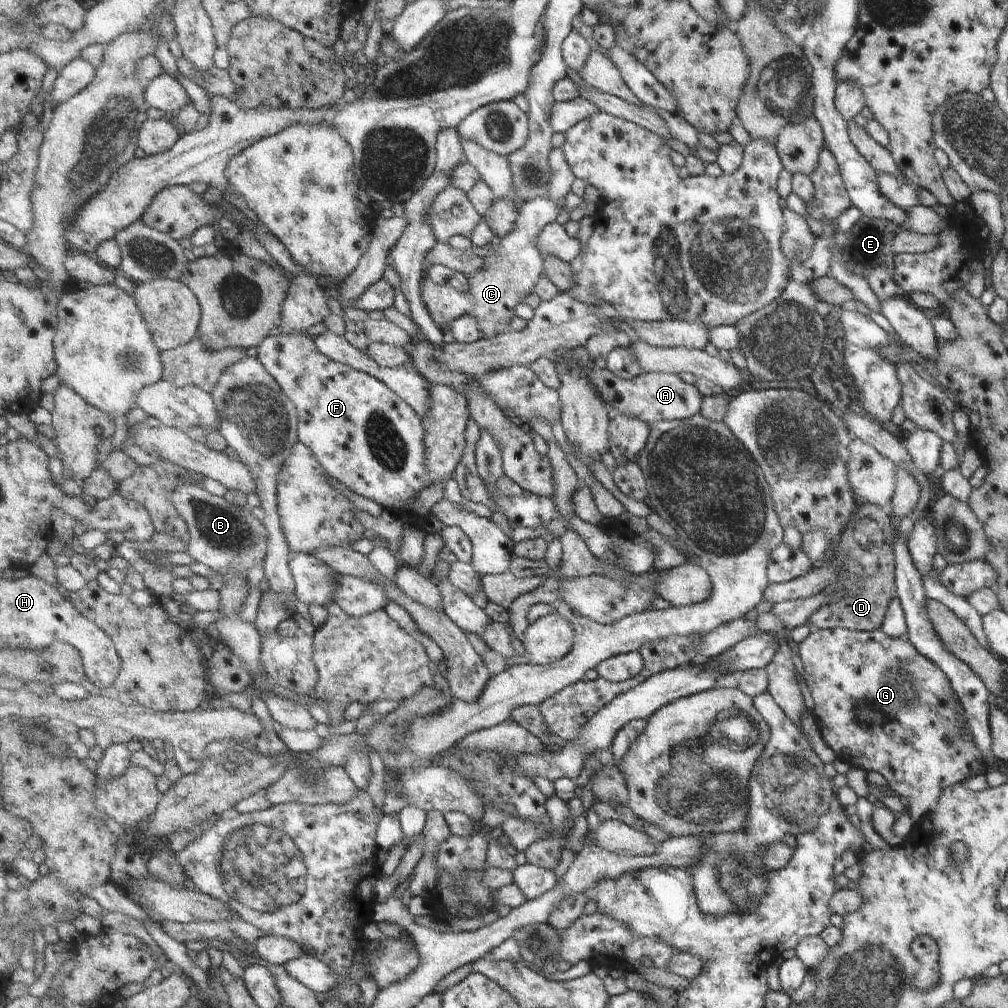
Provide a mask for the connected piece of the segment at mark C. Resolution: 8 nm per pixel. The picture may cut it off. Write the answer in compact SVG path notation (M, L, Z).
M545 197L527 201L520 208L521 216L515 224L515 230L507 234L505 238L499 238L495 254L483 256L485 264L479 274L467 276L469 290L459 292L451 286L435 284L429 277L423 276L421 280L421 298L425 300L427 308L433 316L442 314L443 318L454 321L469 314L477 320L483 338L495 338L499 334L511 331L511 318L515 316L515 308L523 303L523 300L534 292L537 282L546 274L545 259L537 248L537 236L541 230L557 220L559 213L564 211L563 204L557 204Z

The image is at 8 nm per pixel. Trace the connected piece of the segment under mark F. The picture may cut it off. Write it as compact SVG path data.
M274 332L265 338L257 352L269 374L277 379L285 394L295 403L299 416L299 441L311 448L323 468L351 491L393 510L406 523L423 528L427 518L407 512L413 508L415 498L433 484L425 464L425 426L411 404L381 379L321 354L313 338L305 332Z

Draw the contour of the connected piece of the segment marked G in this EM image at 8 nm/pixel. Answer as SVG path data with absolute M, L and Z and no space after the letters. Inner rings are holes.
M835 628L833 630L817 629L815 632L810 632L805 640L798 643L797 654L802 662L803 670L805 670L804 683L810 692L813 702L813 708L810 712L814 718L819 736L833 750L835 757L843 760L849 767L860 768L866 773L877 772L877 774L881 774L887 781L888 789L893 790L895 795L904 802L905 812L909 814L909 817L915 824L921 822L927 816L927 812L937 804L937 798L939 798L939 794L943 792L944 788L961 783L962 779L972 777L978 772L983 774L986 771L985 764L981 762L981 754L977 752L977 748L975 748L975 744L971 740L969 728L966 728L965 723L963 723L963 728L961 728L959 714L953 712L953 708L960 706L960 703L953 700L953 688L951 688L949 680L939 670L938 666L935 666L931 660L919 654L911 646L911 642L909 642L907 636L887 638L880 629L872 631L850 631L841 628Z

